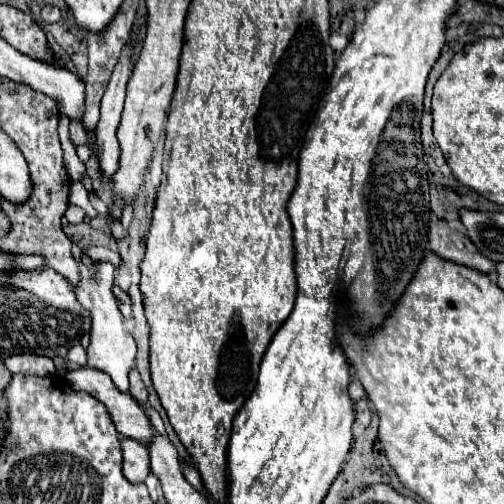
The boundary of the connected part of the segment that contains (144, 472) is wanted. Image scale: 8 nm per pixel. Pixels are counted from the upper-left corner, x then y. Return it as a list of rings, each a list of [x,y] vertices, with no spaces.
[[[124,438],[122,440],[122,452],[124,452],[124,478],[130,484],[144,484],[146,476],[150,474],[150,456],[148,448],[144,444],[138,444],[136,440]]]

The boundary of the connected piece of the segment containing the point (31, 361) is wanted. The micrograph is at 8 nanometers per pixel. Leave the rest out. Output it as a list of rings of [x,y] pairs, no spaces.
[[[10,356],[6,360],[6,368],[12,374],[24,374],[24,376],[52,376],[56,372],[54,362],[46,356]]]

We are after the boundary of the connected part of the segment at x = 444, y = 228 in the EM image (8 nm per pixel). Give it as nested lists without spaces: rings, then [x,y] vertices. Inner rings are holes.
[[[432,220],[430,222],[430,232],[428,232],[428,246],[444,260],[452,260],[452,262],[460,262],[466,264],[470,268],[482,270],[482,272],[492,272],[494,264],[490,260],[486,260],[470,242],[470,238],[456,230],[450,228],[448,222],[444,220]]]

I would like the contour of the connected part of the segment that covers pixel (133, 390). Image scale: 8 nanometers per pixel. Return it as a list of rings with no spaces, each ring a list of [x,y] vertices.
[[[136,368],[130,372],[130,396],[134,396],[140,404],[148,402],[148,392],[146,392],[144,382],[140,380],[140,374],[136,372]]]

